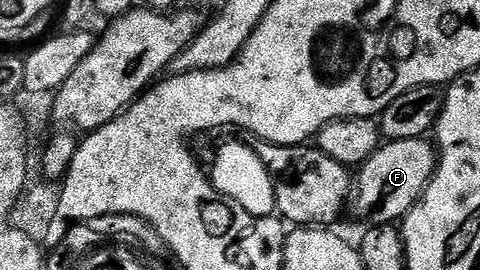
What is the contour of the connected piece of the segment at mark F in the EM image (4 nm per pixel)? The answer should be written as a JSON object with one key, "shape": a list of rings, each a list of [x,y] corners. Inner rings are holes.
{"shape":[[[426,138],[387,141],[379,145],[378,151],[363,166],[357,167],[356,181],[352,186],[352,210],[354,206],[355,216],[370,226],[397,223],[422,199],[422,194],[426,190],[426,185],[432,180],[436,167],[438,162],[435,143]]]}

